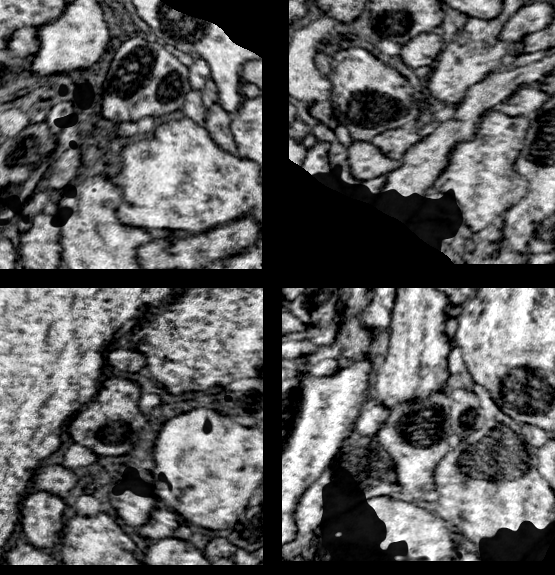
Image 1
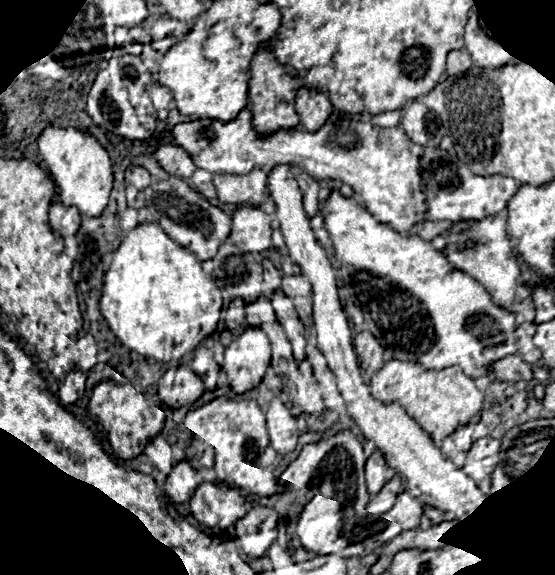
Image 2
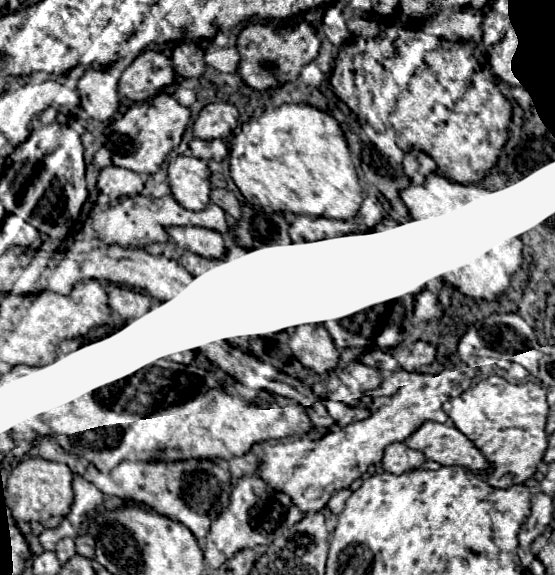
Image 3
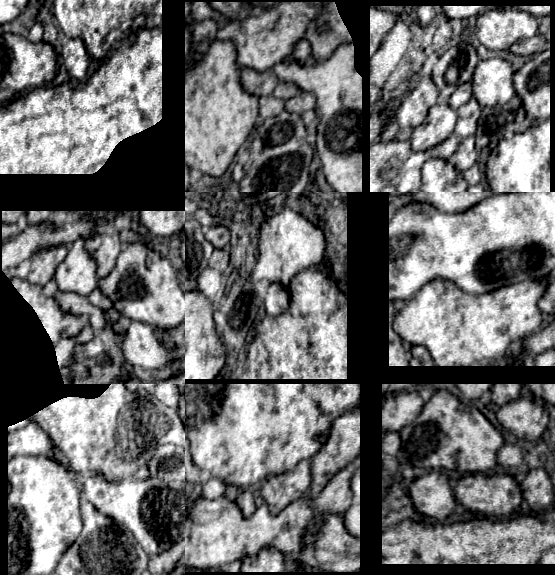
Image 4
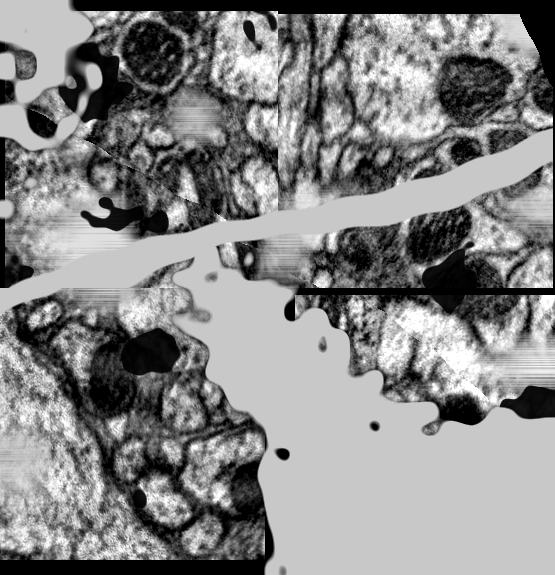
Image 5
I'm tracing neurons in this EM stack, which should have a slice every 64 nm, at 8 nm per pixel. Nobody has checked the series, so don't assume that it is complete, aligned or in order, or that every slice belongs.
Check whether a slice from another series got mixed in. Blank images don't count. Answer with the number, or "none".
none

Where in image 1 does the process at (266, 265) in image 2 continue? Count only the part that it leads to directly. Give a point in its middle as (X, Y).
(290, 292)

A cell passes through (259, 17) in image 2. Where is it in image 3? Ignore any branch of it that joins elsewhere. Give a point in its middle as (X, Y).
(504, 416)

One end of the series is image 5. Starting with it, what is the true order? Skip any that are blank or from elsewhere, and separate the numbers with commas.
5, 4, 1, 3, 2

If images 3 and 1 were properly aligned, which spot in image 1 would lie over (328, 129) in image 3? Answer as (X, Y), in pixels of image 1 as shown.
(197, 421)

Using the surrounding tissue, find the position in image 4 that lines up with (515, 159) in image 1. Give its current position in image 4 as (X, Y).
(480, 297)

